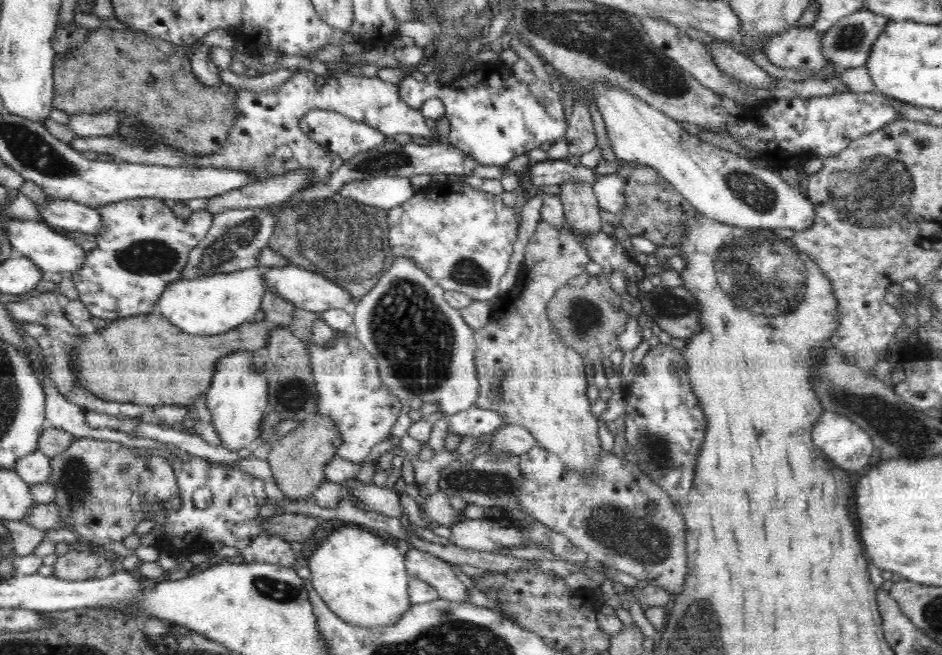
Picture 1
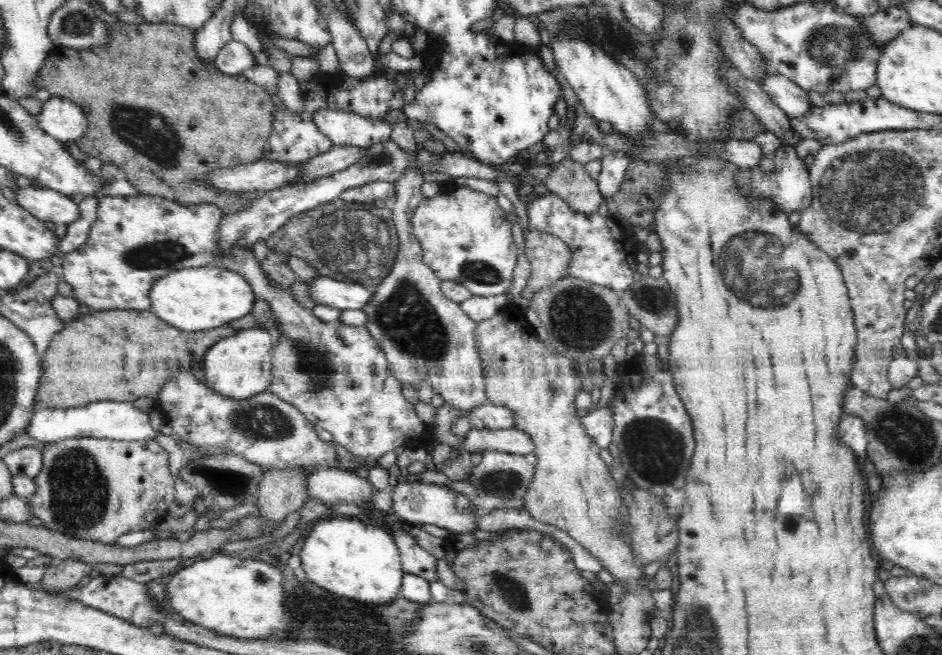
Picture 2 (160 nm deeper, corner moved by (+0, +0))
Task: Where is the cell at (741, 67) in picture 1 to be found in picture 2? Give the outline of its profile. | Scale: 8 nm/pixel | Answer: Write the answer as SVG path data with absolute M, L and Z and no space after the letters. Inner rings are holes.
M767 71L758 83L787 115L805 115L813 107L812 101L808 99L808 91L785 76Z

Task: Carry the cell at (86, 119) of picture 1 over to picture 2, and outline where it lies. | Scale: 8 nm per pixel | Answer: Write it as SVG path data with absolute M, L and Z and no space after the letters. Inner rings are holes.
M51 96L43 102L40 113L33 117L46 134L62 143L75 141L87 132L88 119L82 107L62 97Z

